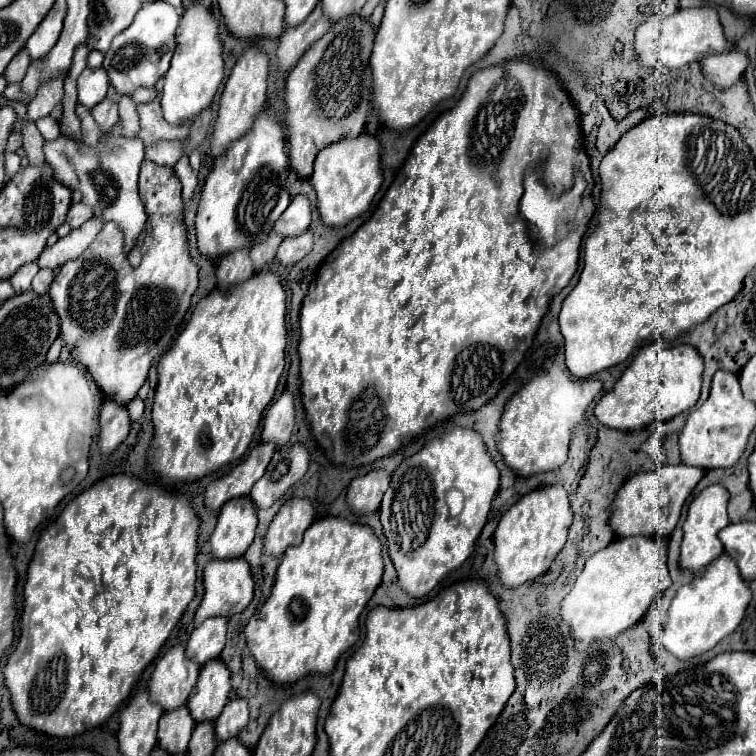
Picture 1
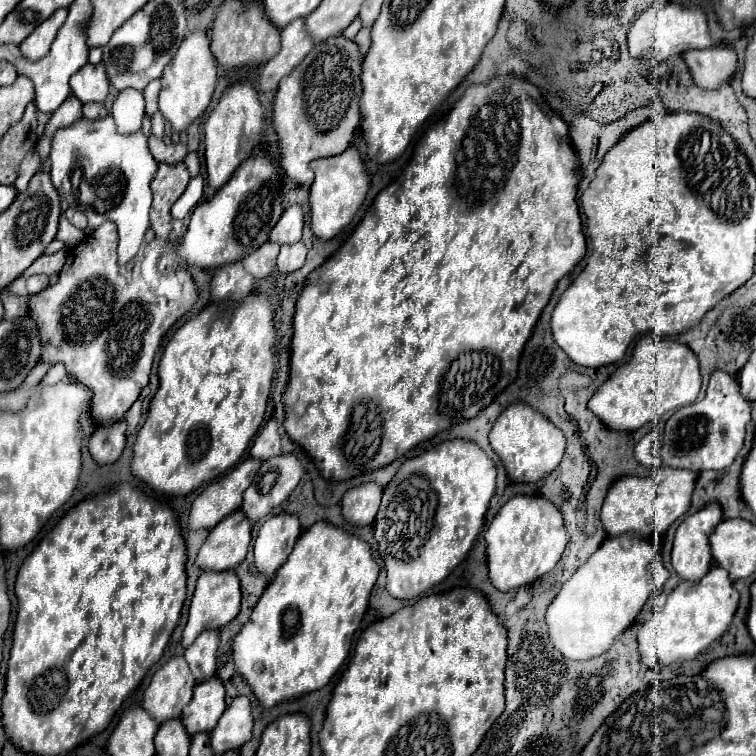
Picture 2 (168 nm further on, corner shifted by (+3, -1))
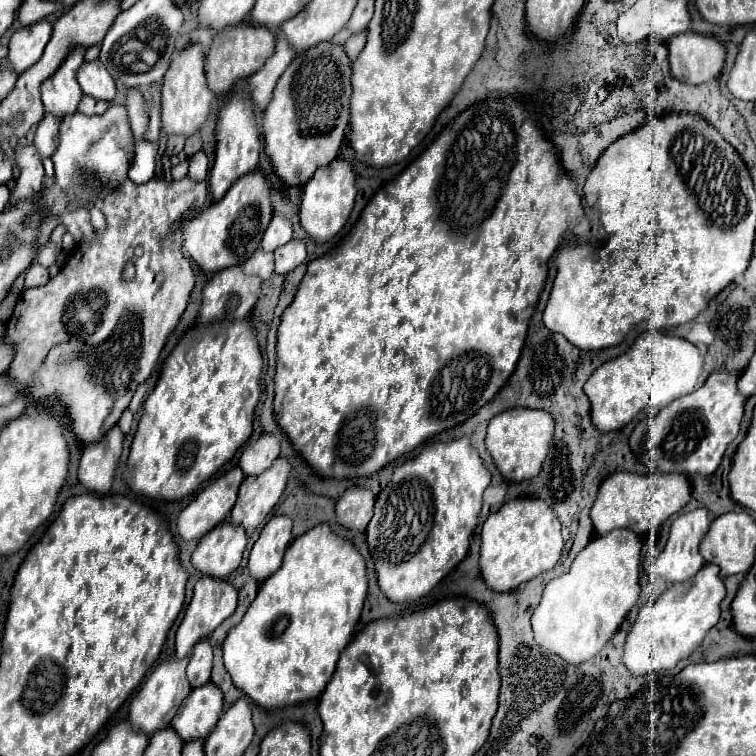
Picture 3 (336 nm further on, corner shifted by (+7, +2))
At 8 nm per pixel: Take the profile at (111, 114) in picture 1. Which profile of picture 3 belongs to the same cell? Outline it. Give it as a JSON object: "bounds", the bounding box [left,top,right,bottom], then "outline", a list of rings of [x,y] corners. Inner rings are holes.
{"bounds":[78,95,110,115],"outline":[[[84,95],[84,97],[82,97],[82,101],[80,101],[80,105],[78,105],[78,111],[80,111],[80,113],[84,113],[84,115],[100,115],[100,113],[104,113],[108,107],[110,107],[110,103],[96,101],[94,97]]]}

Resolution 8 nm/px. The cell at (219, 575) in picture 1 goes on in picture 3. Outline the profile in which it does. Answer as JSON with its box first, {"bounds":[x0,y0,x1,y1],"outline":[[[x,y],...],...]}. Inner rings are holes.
{"bounds":[176,577,236,659],"outline":[[[200,577],[200,581],[194,587],[192,601],[186,609],[186,615],[176,631],[176,659],[184,659],[188,651],[200,641],[206,639],[224,619],[228,619],[236,609],[236,589],[226,579],[212,579],[212,577]]]}

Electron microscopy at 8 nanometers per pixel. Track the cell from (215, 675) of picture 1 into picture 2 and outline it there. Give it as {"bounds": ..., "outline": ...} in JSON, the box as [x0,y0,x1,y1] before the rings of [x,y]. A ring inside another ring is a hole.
{"bounds":[182,676,224,734],"outline":[[[212,676],[196,684],[192,700],[184,706],[182,722],[190,734],[210,732],[222,716],[224,708],[224,684],[218,676]]]}

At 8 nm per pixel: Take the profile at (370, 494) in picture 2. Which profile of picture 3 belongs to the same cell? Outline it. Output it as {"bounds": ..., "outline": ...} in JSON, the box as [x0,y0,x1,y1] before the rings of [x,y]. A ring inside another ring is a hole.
{"bounds":[336,487,374,531],"outline":[[[352,487],[336,503],[336,519],[342,527],[352,531],[366,531],[368,521],[372,519],[374,493],[370,489]]]}

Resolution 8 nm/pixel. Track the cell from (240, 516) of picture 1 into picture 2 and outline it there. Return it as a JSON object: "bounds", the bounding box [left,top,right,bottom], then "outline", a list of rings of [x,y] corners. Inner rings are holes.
{"bounds":[196,510,252,570],"outline":[[[242,510],[232,512],[210,530],[206,542],[202,544],[196,566],[202,570],[234,570],[246,556],[250,544],[252,522]]]}

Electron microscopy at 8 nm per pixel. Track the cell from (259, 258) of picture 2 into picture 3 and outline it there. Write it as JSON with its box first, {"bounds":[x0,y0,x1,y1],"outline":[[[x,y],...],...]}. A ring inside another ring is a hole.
{"bounds":[244,249,274,279],"outline":[[[256,249],[256,253],[244,263],[244,273],[258,275],[260,279],[270,279],[274,273],[274,255]]]}

